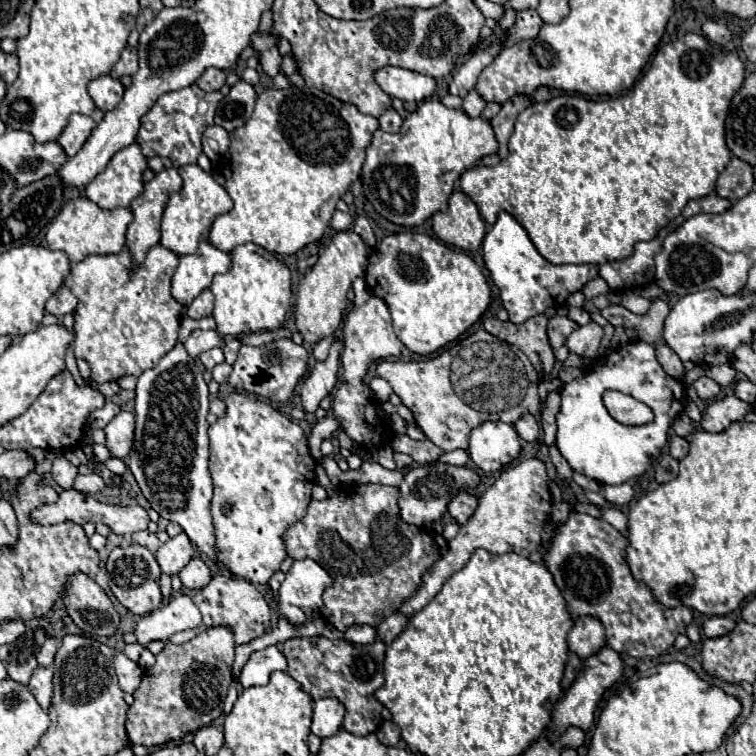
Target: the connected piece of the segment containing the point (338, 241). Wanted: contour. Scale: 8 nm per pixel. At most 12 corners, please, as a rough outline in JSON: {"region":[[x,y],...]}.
{"region":[[339,231],[301,279],[295,325],[333,335],[371,247]]}

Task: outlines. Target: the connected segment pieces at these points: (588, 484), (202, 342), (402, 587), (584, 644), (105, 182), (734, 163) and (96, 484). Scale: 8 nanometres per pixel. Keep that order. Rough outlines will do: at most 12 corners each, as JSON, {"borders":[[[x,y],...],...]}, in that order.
{"borders":[[[581,473],[573,475],[583,491],[599,491],[597,481],[583,477]],[[195,329],[185,341],[185,349],[199,353],[219,347],[219,331]],[[341,487],[285,533],[335,579],[323,617],[377,627],[441,557],[399,489]],[[579,617],[567,635],[581,659],[605,645],[601,621]],[[117,151],[85,195],[103,209],[129,207],[143,191],[147,157]],[[737,157],[717,179],[731,203],[755,187],[753,167]],[[97,473],[77,475],[73,487],[83,493],[105,489]]]}

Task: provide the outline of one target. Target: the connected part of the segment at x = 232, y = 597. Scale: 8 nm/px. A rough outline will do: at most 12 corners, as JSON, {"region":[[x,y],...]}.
{"region":[[217,573],[193,601],[207,627],[231,627],[239,645],[271,617],[245,579]]}

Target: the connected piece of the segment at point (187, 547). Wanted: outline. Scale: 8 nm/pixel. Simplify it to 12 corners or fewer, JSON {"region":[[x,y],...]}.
{"region":[[185,533],[163,543],[155,553],[161,571],[179,573],[195,547]]}

